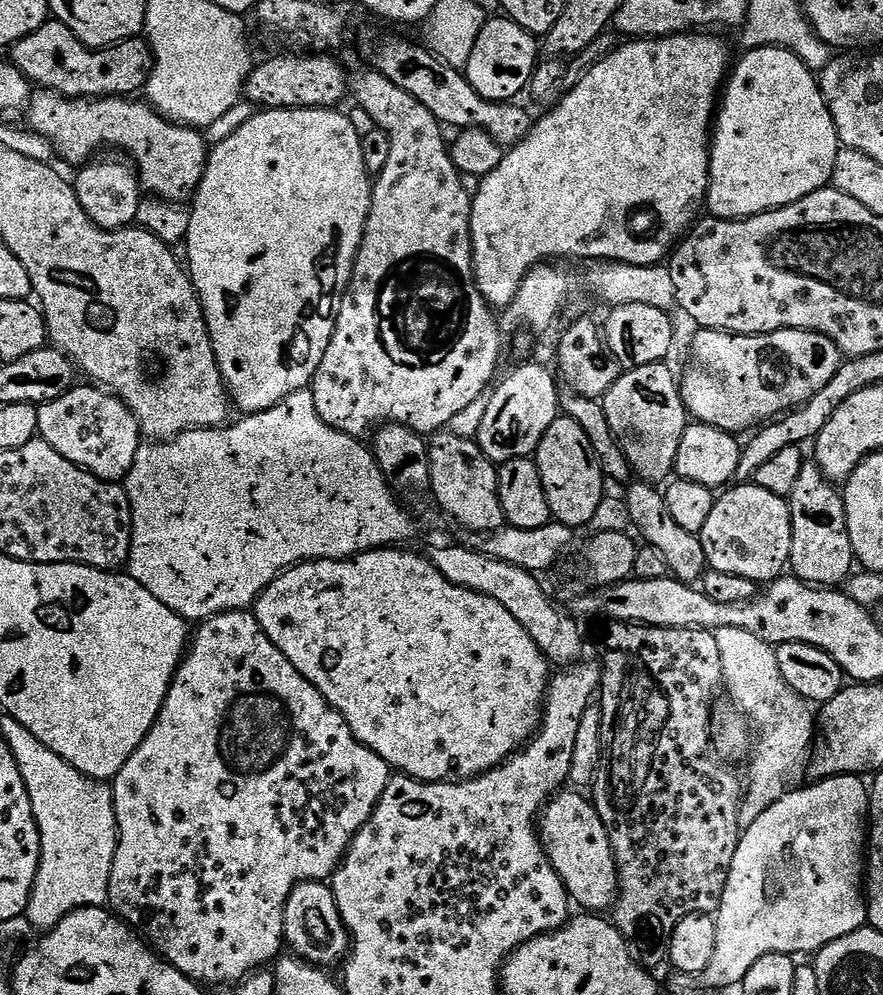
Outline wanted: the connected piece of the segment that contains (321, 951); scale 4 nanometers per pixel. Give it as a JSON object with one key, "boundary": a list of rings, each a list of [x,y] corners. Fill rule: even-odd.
{"boundary":[[[309,882],[297,884],[284,907],[284,939],[287,947],[302,960],[315,964],[324,970],[331,969],[331,964],[339,965],[347,957],[350,951],[350,937],[348,929],[344,926],[344,920],[340,917],[340,911],[336,905],[336,899],[331,887],[324,882]]]}

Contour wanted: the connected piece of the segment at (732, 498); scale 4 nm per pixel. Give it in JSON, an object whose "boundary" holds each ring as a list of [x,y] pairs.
{"boundary":[[[740,482],[717,495],[714,510],[710,510],[710,518],[706,518],[706,526],[698,535],[711,571],[738,574],[738,578],[757,582],[779,580],[792,559],[792,510],[785,497],[770,494],[770,490],[762,490],[762,486],[751,482]]]}

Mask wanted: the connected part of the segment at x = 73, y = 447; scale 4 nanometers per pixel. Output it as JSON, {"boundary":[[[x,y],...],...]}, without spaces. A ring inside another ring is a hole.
{"boundary":[[[74,386],[58,398],[39,405],[39,439],[50,442],[50,446],[54,446],[54,450],[58,450],[58,454],[62,454],[62,458],[66,458],[78,467],[86,469],[91,476],[97,476],[100,480],[123,481],[134,466],[134,458],[138,454],[142,443],[140,423],[136,421],[129,408],[111,392],[99,386],[80,387]]]}

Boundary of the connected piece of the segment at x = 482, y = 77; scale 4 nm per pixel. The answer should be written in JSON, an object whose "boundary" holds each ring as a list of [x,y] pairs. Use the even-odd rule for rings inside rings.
{"boundary":[[[505,16],[491,17],[482,28],[474,51],[464,69],[465,76],[480,97],[507,103],[529,87],[540,62],[540,44],[531,32]]]}

